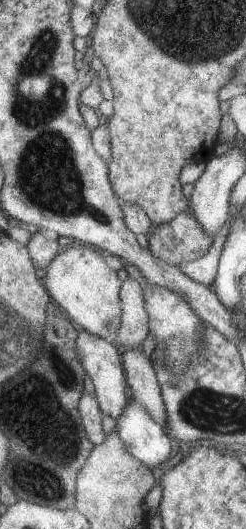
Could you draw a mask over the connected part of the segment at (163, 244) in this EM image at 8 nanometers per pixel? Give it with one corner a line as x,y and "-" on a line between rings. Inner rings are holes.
191,209
180,213
173,221
165,225
155,226
147,239
149,241
148,248
151,249
153,255
174,266
181,262
192,262
206,256
210,252
213,240

